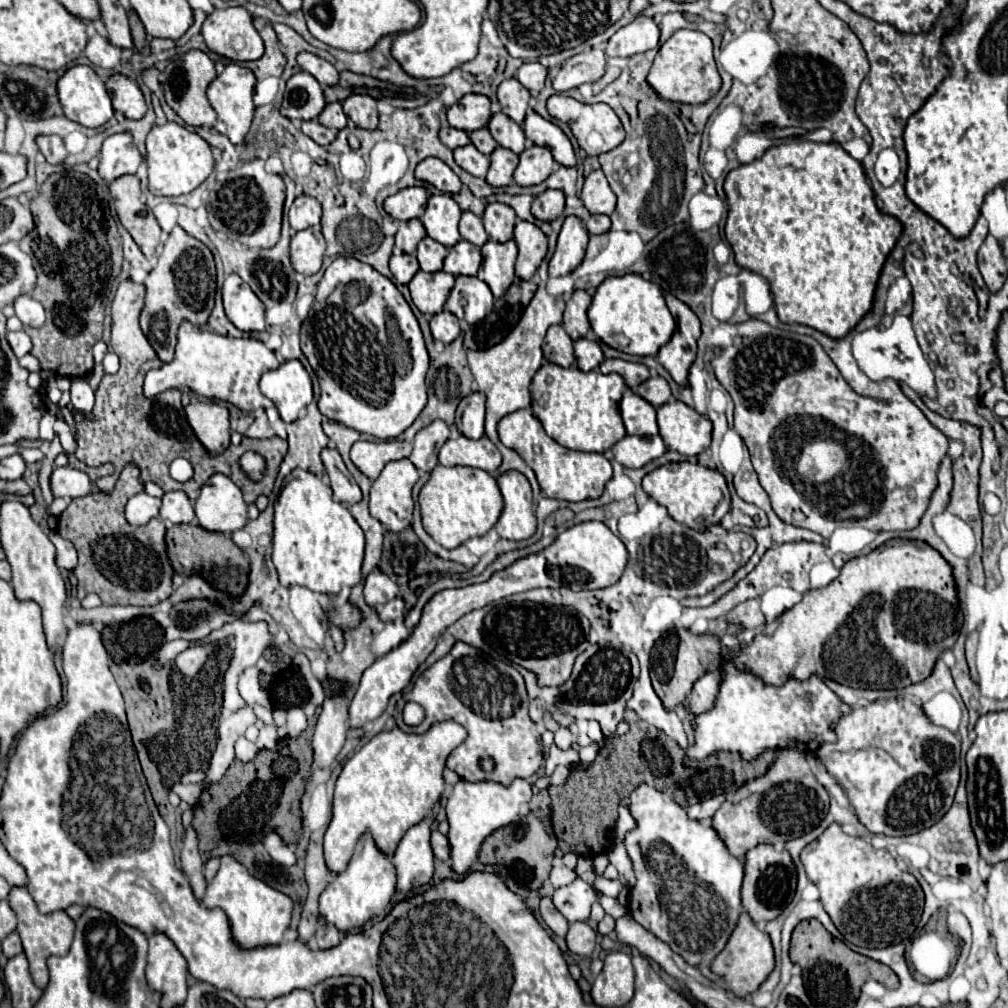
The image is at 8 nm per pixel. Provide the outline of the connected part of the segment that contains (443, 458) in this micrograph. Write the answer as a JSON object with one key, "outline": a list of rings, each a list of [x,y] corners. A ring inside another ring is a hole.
{"outline":[[[466,436],[446,440],[440,448],[438,460],[442,466],[472,466],[490,474],[494,474],[502,464],[502,456],[488,436],[482,436],[480,440],[468,440]]]}

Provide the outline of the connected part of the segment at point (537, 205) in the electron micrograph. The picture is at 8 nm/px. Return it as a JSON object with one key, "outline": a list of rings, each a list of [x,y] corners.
{"outline":[[[548,190],[534,198],[532,202],[532,216],[542,222],[556,220],[564,210],[564,194],[556,190]]]}

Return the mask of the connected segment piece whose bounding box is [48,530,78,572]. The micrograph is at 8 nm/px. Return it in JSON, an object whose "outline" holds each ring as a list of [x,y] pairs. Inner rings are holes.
{"outline":[[[50,530],[48,538],[50,538],[50,542],[56,546],[56,554],[58,554],[56,564],[58,564],[62,570],[68,570],[68,572],[74,570],[76,564],[78,564],[78,556],[76,556],[74,544],[72,544],[70,540],[64,540],[56,530]]]}

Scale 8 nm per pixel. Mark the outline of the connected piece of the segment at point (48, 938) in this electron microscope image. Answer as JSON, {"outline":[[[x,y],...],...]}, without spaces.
{"outline":[[[14,886],[10,890],[8,896],[8,904],[14,910],[16,918],[18,918],[18,934],[22,938],[22,946],[24,946],[24,954],[28,958],[30,964],[30,974],[32,980],[38,988],[46,988],[48,984],[48,966],[46,966],[46,958],[48,956],[64,956],[68,954],[68,948],[72,944],[72,932],[74,932],[74,920],[66,914],[66,912],[50,912],[50,914],[42,914],[38,912],[32,896],[28,894],[28,890],[24,886]]]}

